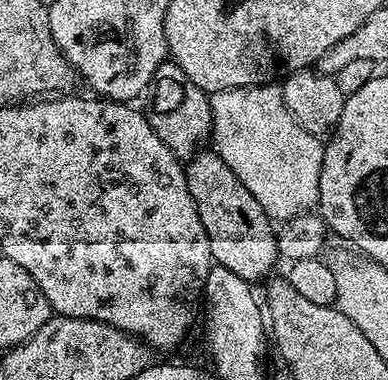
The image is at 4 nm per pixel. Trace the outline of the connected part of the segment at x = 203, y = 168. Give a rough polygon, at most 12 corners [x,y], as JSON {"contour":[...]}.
{"contour":[[214,149],[186,163],[212,263],[262,283],[273,219]]}

